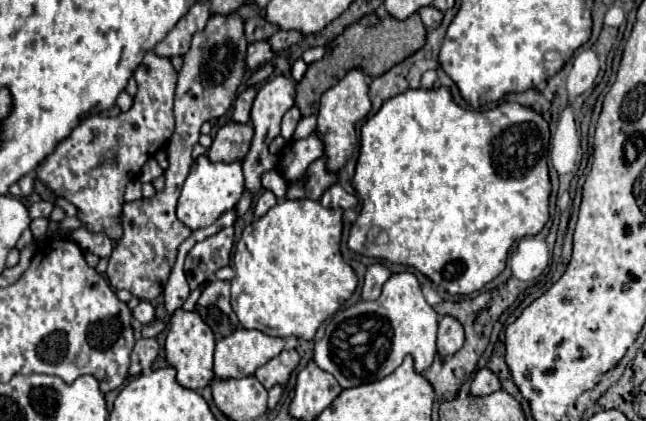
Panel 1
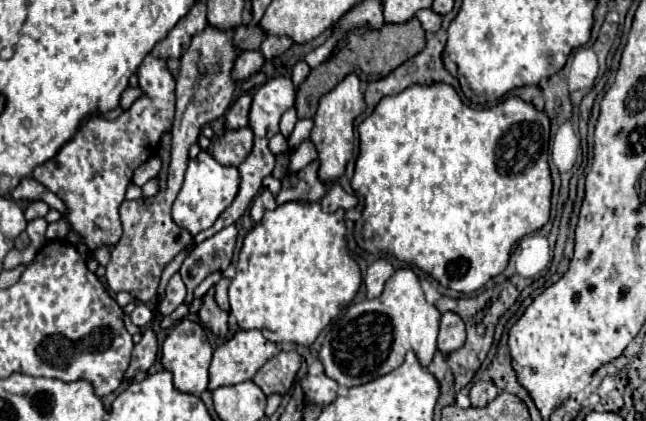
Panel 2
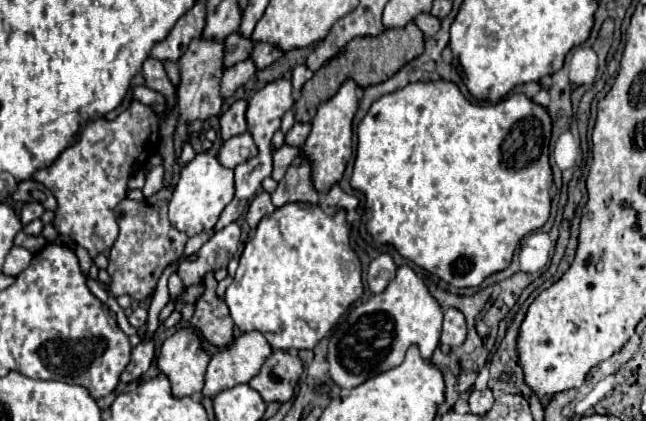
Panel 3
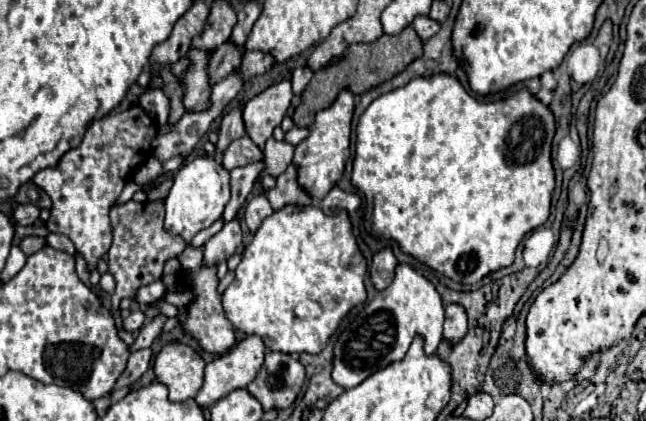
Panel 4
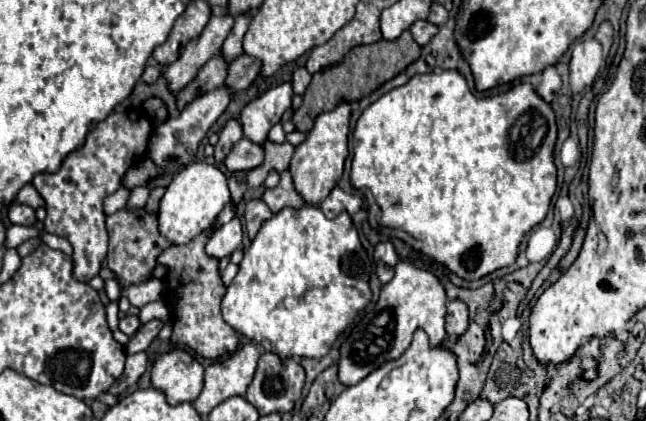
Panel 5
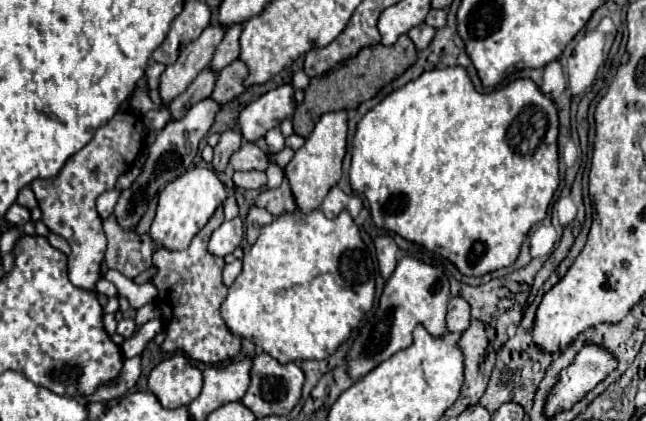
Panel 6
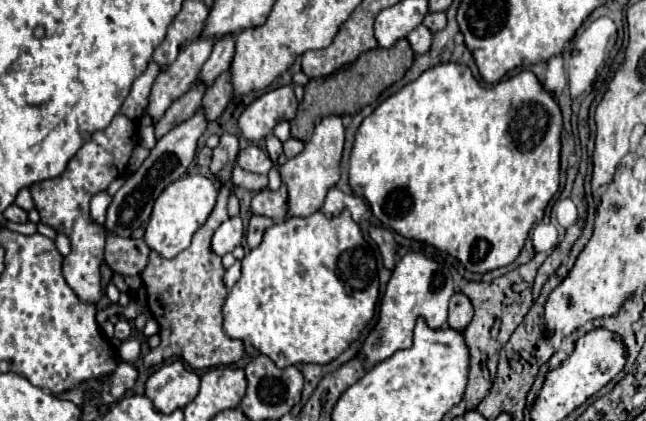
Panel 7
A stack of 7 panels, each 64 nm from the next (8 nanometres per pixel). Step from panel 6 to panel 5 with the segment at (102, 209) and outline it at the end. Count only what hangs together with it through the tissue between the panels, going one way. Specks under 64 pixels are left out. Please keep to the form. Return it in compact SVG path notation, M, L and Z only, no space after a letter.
M118 188L112 196L106 196L106 198L104 198L104 214L114 214L116 210L120 210L120 208L126 204L128 194L130 194L130 190Z

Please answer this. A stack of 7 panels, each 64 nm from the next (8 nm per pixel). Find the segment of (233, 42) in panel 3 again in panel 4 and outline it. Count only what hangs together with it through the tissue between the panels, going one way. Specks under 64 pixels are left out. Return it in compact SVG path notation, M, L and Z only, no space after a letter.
M230 42L216 48L212 52L212 60L208 62L208 76L212 76L212 86L224 80L224 76L228 76L240 64L240 58L242 58L242 48L236 48Z

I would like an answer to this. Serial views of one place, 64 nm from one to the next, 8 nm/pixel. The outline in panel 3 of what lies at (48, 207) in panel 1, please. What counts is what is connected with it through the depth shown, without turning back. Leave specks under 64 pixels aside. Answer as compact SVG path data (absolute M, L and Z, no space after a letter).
M28 202L28 204L24 204L24 208L20 210L20 222L26 226L26 224L30 224L32 220L40 218L42 214L44 214L44 208L42 208L40 202Z

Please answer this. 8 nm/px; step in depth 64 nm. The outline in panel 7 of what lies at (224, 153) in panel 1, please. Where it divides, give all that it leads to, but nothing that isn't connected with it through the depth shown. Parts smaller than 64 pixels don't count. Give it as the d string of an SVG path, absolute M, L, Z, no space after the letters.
M248 146L244 152L240 152L236 158L236 164L240 168L244 168L248 172L256 172L256 174L268 174L272 168L272 160L258 146Z

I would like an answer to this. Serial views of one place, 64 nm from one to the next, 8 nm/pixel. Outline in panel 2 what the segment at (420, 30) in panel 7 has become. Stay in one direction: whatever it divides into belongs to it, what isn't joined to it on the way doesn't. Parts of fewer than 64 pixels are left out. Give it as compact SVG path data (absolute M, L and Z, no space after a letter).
M420 10L416 14L416 18L420 20L420 24L422 24L422 28L426 32L438 32L440 30L440 24L442 24L442 16L440 14L436 14L432 10Z

